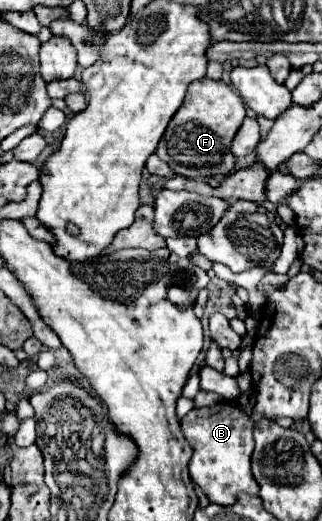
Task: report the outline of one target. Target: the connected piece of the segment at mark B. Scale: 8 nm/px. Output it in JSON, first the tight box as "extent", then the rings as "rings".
{"extent":[182,401,260,505],"rings":[[[220,401],[212,407],[192,409],[186,417],[182,417],[182,431],[194,449],[188,465],[190,477],[212,503],[232,505],[240,491],[258,495],[260,487],[250,471],[250,457],[254,451],[254,419],[250,415],[244,415],[244,411],[240,411],[234,403]]]}

